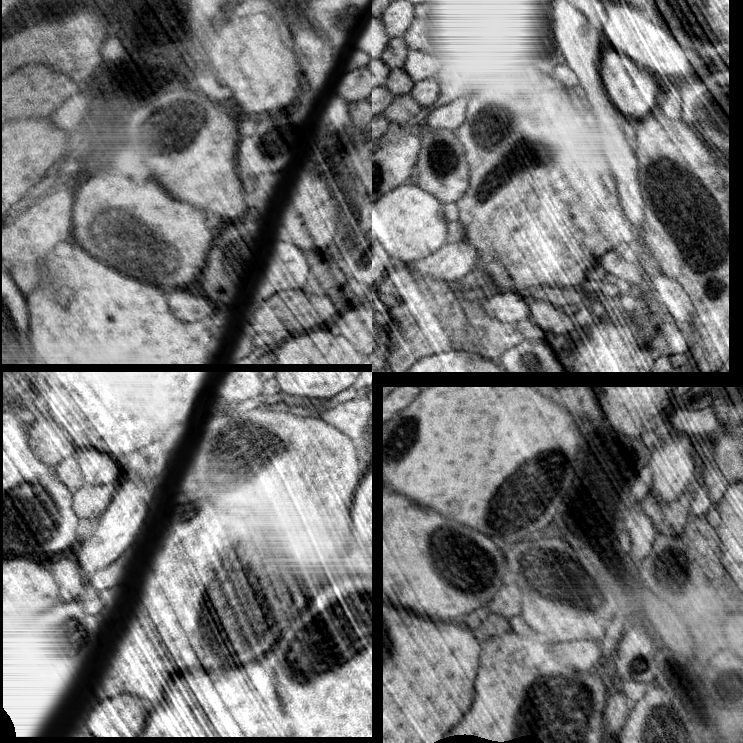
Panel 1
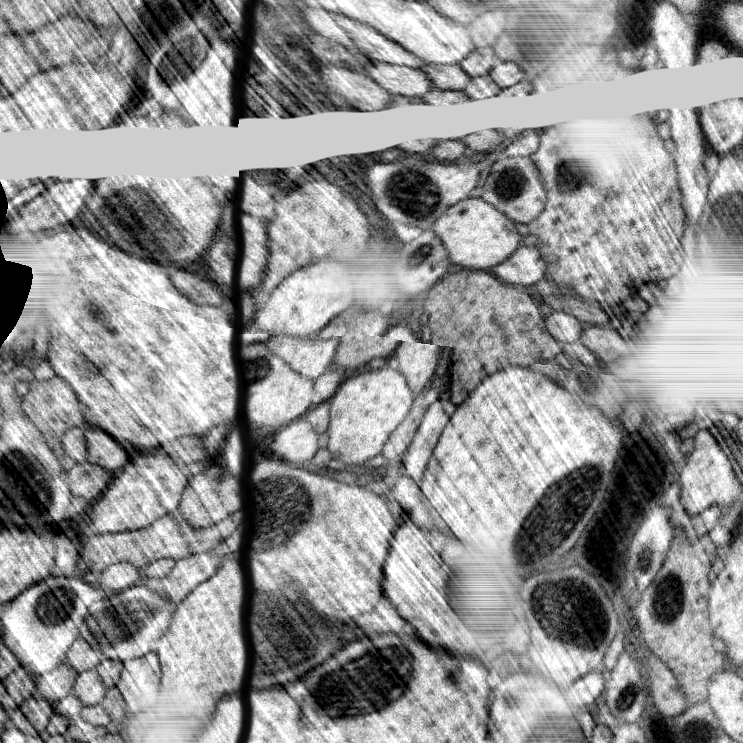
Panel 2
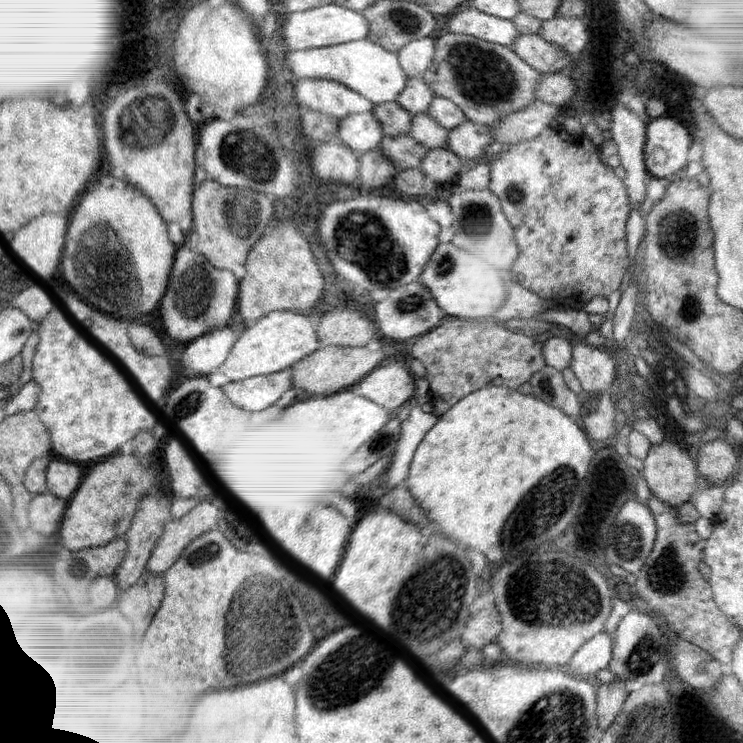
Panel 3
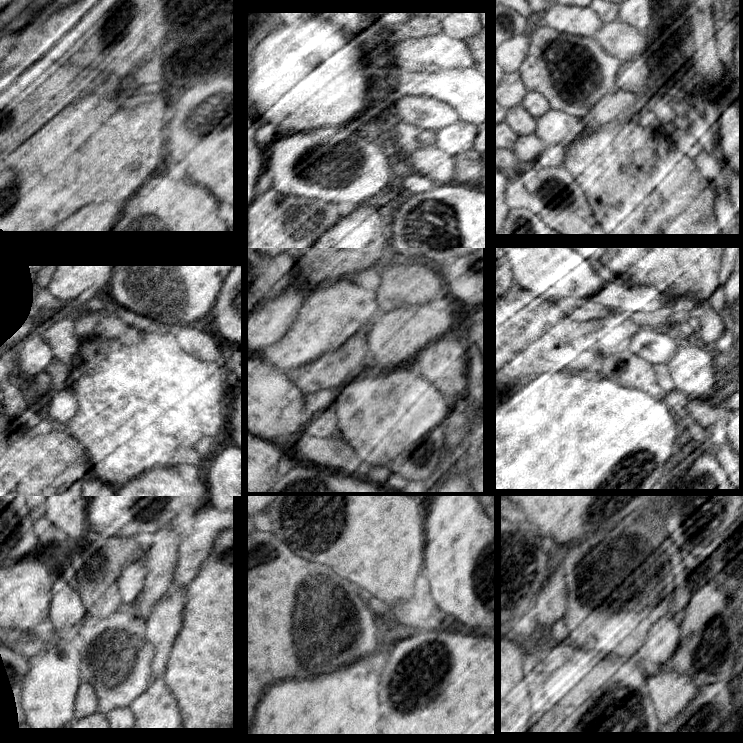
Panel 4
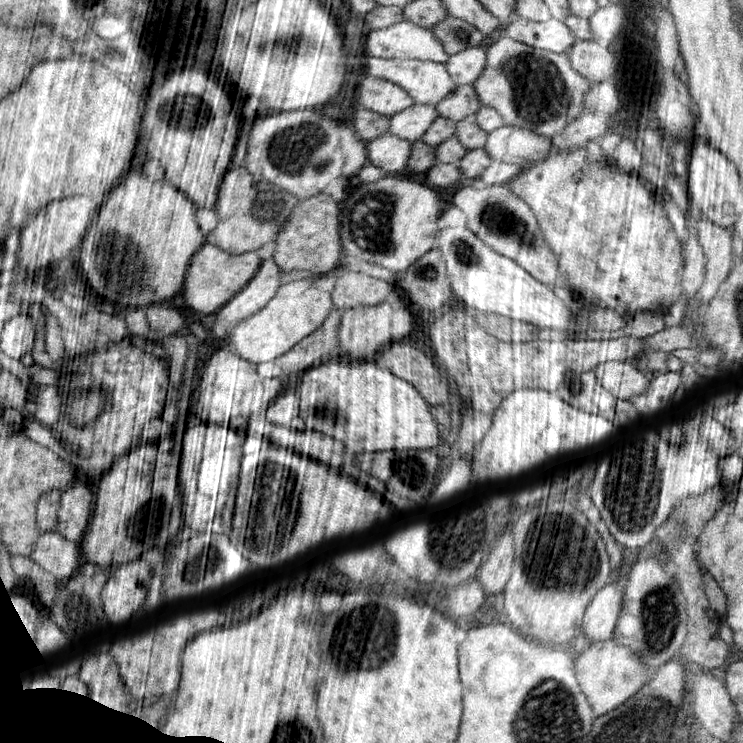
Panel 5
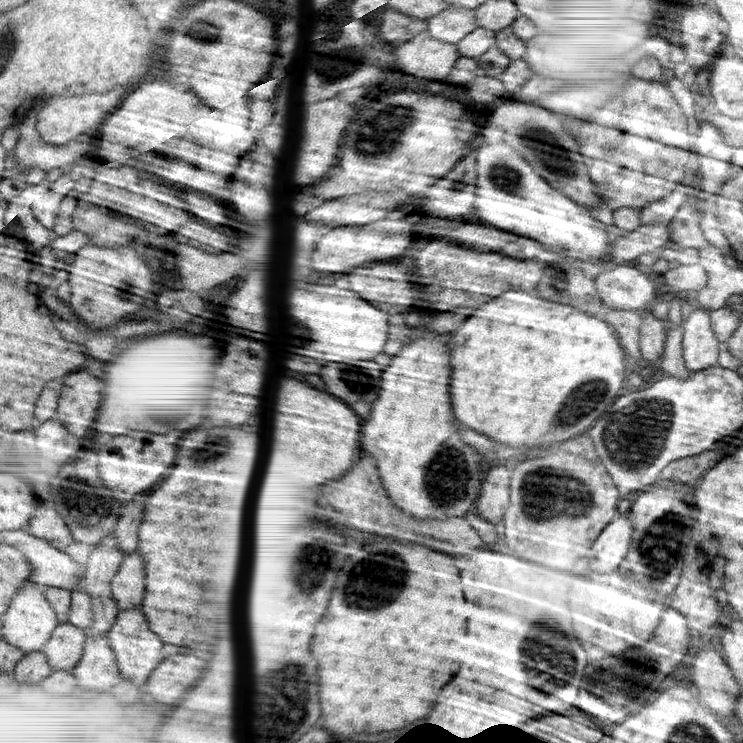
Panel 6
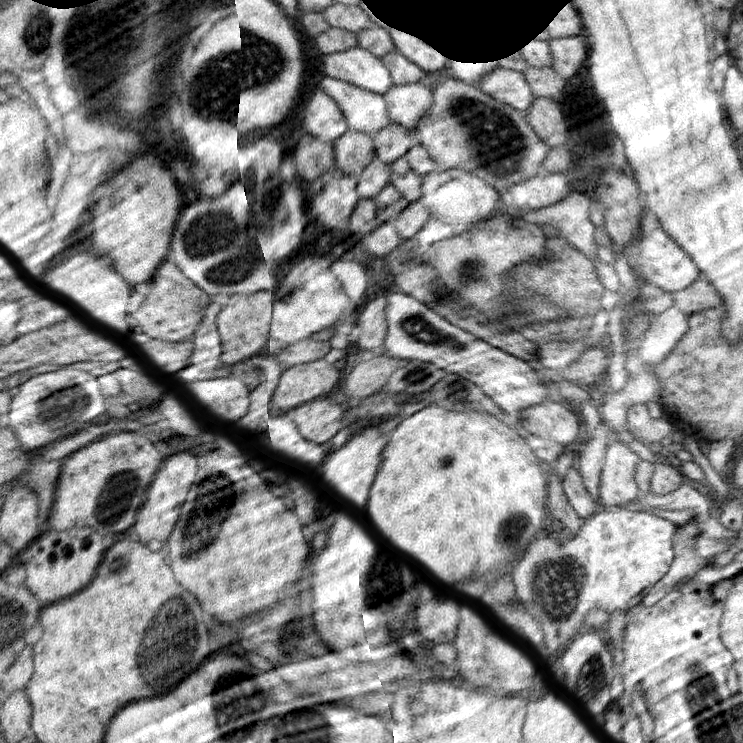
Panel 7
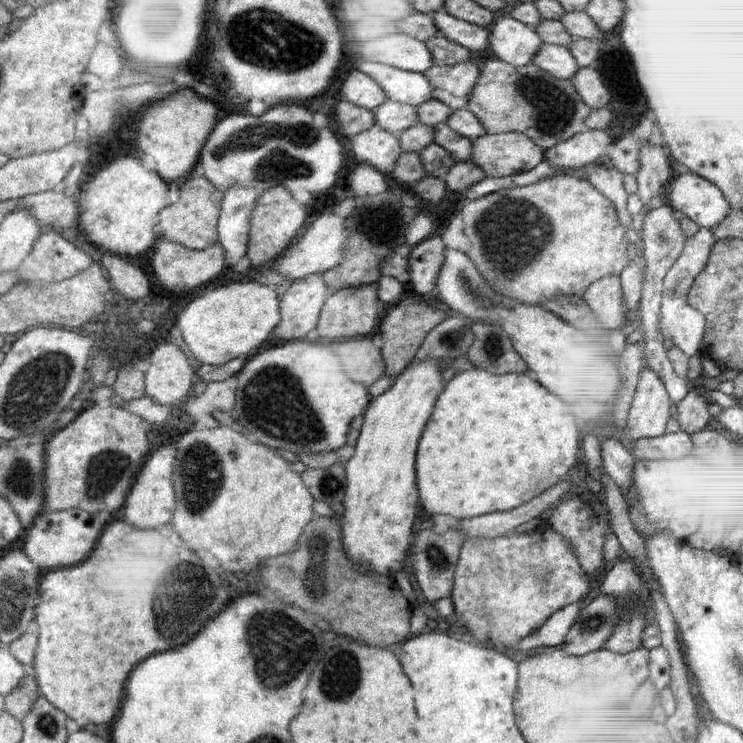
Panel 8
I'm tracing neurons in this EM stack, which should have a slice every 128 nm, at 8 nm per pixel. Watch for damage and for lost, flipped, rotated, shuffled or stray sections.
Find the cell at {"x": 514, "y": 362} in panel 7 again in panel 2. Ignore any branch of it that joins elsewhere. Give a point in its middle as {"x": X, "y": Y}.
{"x": 481, "y": 239}

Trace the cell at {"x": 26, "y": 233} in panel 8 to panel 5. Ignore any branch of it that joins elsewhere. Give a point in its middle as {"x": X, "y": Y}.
{"x": 18, "y": 339}

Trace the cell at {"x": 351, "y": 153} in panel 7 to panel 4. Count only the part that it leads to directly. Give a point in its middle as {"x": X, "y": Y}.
{"x": 457, "y": 139}

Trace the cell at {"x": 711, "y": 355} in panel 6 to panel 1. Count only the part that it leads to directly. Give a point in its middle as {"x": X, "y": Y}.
{"x": 672, "y": 465}

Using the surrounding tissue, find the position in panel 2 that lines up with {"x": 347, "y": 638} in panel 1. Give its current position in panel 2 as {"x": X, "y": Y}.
{"x": 374, "y": 692}

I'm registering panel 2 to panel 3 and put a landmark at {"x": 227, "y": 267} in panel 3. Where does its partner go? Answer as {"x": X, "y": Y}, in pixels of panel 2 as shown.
{"x": 256, "y": 213}

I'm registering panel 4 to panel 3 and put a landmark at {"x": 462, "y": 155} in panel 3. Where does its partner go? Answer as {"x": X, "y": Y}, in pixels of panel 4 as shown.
{"x": 536, "y": 138}

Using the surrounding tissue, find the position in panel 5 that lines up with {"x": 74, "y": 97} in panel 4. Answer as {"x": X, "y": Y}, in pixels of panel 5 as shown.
{"x": 31, "y": 75}

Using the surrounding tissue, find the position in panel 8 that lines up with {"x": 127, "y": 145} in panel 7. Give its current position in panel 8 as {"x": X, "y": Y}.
{"x": 154, "y": 74}

